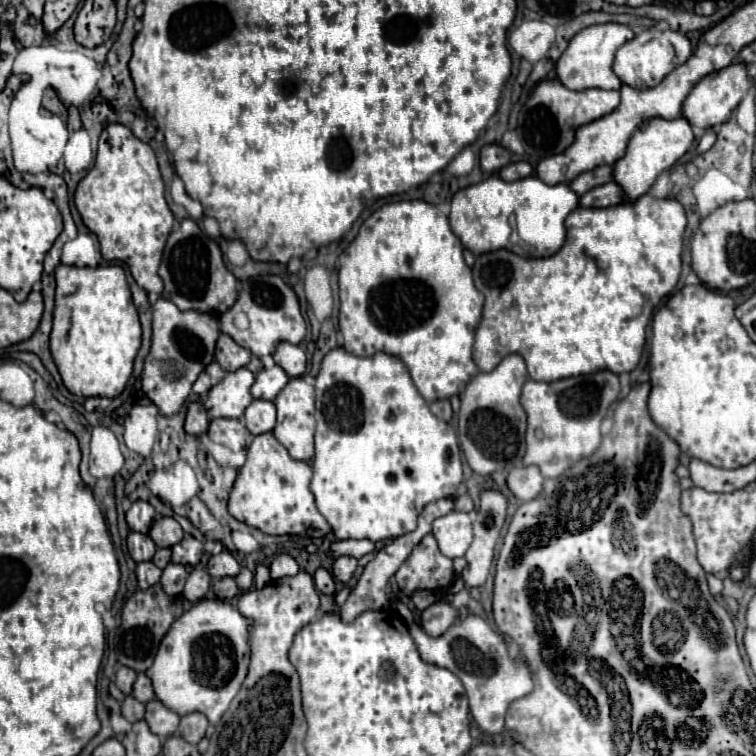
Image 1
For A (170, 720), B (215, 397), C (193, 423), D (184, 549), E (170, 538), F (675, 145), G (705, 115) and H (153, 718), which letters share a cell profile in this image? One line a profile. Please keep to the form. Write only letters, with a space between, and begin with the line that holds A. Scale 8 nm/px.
A H
B
C
D
E
F
G

